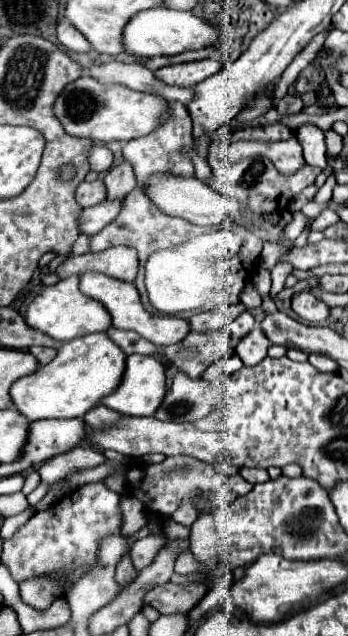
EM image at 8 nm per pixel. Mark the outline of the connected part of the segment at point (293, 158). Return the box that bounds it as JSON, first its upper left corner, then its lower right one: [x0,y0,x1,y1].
[245,136,305,176]

